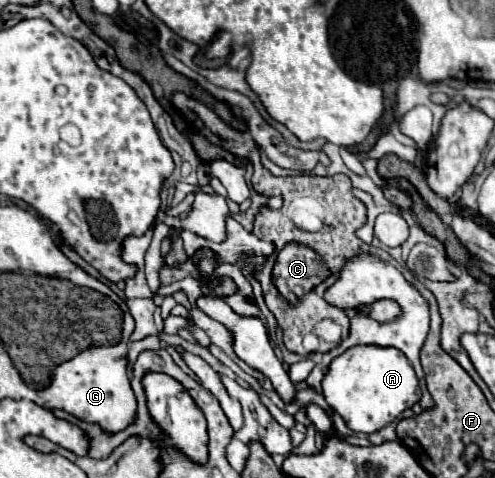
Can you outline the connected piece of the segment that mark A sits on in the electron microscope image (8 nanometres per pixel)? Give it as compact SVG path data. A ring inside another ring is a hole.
M351 347L335 357L323 379L323 397L355 433L375 433L421 399L411 363L393 347Z

